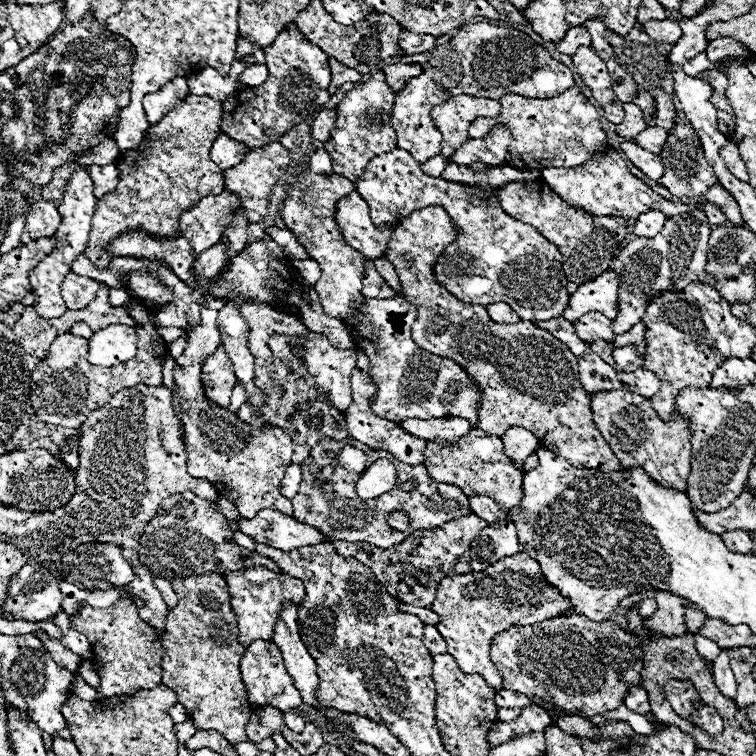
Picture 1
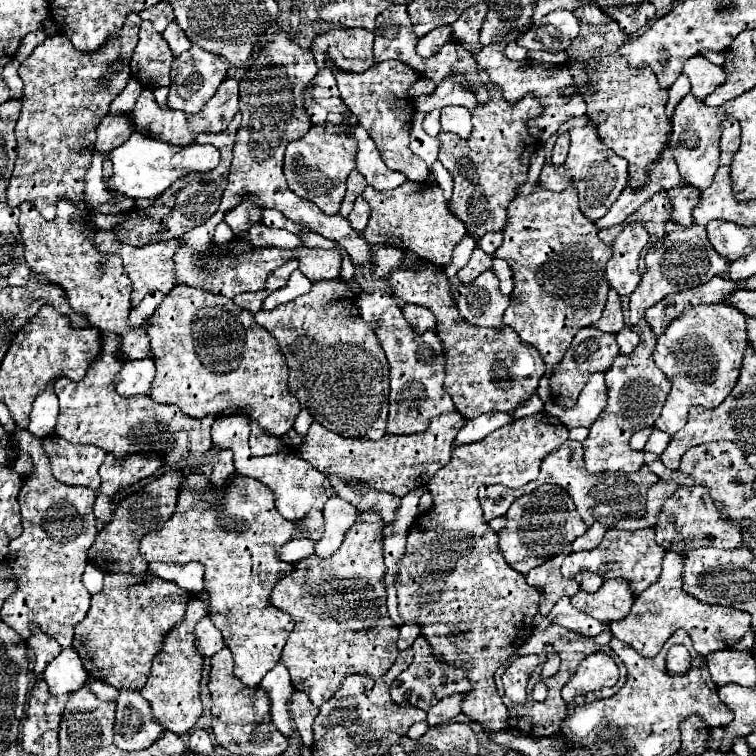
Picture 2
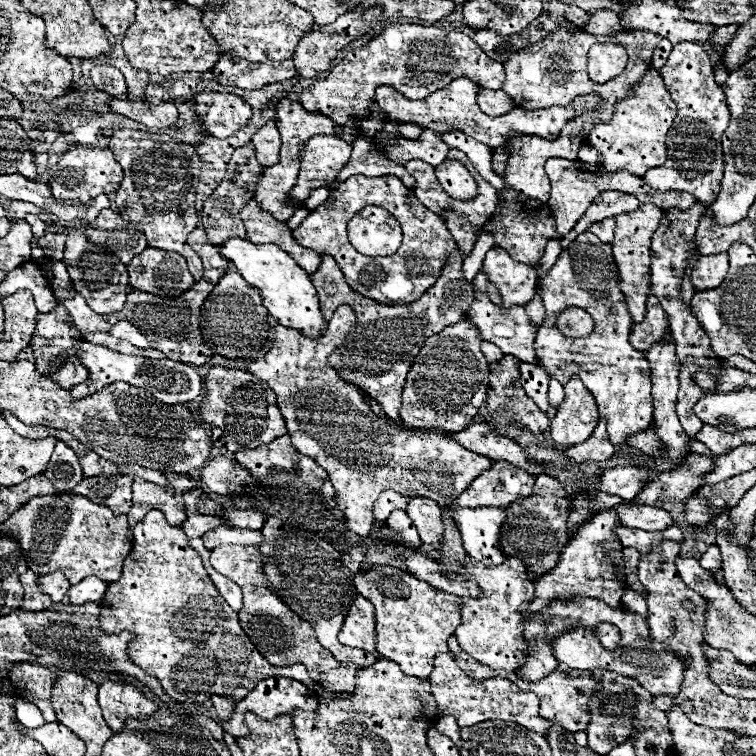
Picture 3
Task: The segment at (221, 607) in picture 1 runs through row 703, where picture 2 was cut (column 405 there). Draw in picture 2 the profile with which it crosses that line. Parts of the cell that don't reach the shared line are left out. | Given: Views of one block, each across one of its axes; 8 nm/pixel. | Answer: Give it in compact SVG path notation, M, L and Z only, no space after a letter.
M406 180L394 190L376 190L372 186L366 186L362 196L372 208L368 226L362 232L370 244L384 244L400 250L412 250L420 258L432 262L438 268L450 264L452 248L464 238L466 226L462 220L450 214L442 190L436 184Z

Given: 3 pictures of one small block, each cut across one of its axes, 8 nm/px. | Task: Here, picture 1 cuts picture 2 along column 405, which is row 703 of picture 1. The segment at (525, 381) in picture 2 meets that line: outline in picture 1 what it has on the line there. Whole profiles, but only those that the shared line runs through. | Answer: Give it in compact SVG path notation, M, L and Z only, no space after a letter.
M256 640L248 646L246 656L242 658L242 664L240 664L240 676L244 680L244 686L248 690L248 700L252 704L272 706L272 708L278 708L282 712L298 708L302 704L300 692L296 690L296 686L294 686L294 682L292 682L292 678L286 670L280 648L272 640L268 640L268 642L266 640Z

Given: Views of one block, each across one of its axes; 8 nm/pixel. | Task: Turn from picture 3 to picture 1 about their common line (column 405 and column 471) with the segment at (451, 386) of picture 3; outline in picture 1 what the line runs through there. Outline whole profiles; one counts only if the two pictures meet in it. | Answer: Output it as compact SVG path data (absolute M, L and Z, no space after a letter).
M402 296L390 298L390 300L376 300L376 298L366 298L362 302L362 308L350 316L348 320L344 320L348 332L354 338L356 348L360 348L368 360L370 360L370 378L374 380L374 384L378 386L378 392L370 404L372 412L380 418L398 422L398 420L406 420L406 418L442 418L442 416L462 416L468 418L470 424L476 428L478 426L478 398L480 392L476 386L470 384L466 372L446 360L446 358L438 358L422 348L418 348L412 340L412 322L416 318L416 310L412 304L408 304Z

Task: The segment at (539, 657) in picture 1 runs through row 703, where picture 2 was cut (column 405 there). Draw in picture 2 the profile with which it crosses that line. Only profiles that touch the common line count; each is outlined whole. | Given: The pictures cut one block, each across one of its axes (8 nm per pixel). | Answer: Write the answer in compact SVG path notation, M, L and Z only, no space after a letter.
M544 410L532 416L518 418L504 428L494 430L480 442L460 444L452 450L450 462L442 466L427 487L432 494L432 508L422 512L412 528L408 530L406 554L398 562L398 612L404 622L418 622L420 634L428 640L432 654L438 662L450 664L454 668L462 668L472 684L472 690L464 694L462 710L474 722L480 722L484 730L502 730L508 728L508 708L502 704L502 698L494 686L494 672L506 660L510 660L524 642L534 632L534 616L538 614L538 606L544 600L544 592L526 582L524 574L512 570L498 548L498 534L486 524L482 510L478 510L478 488L482 484L500 484L503 486L524 486L530 480L538 478L540 460L556 450L560 444L568 440L568 428L558 422L552 414Z

